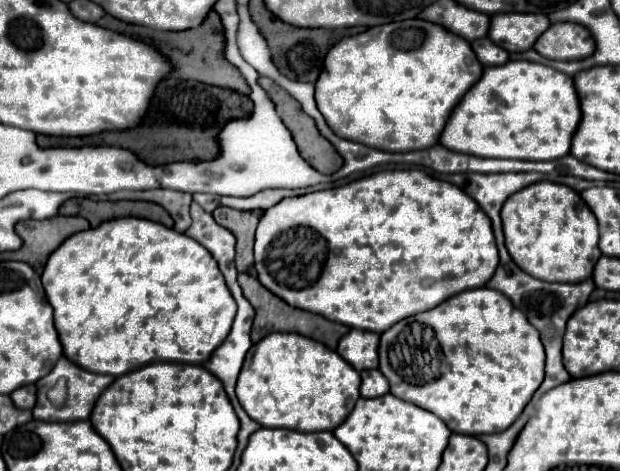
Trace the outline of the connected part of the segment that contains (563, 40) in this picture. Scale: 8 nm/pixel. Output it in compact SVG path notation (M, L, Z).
M554 23L538 37L534 49L548 59L578 61L594 53L594 39L590 31L578 23Z

